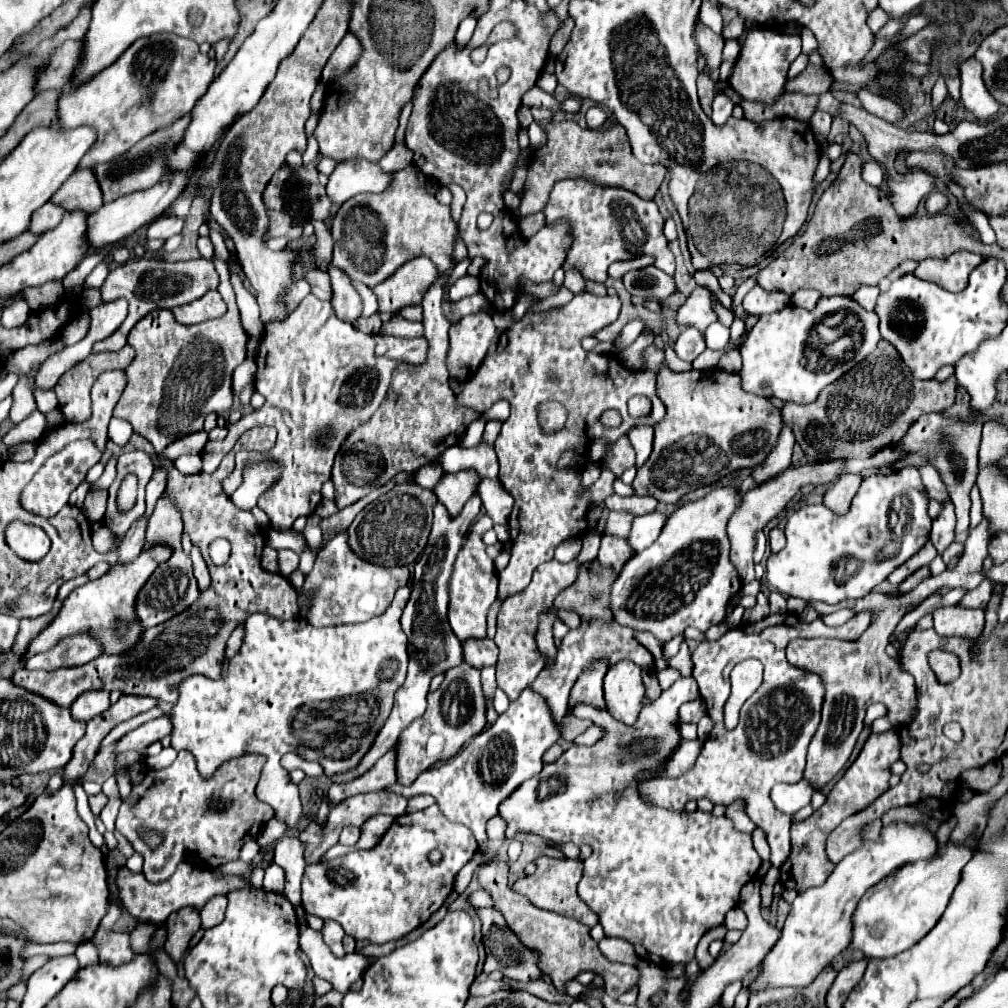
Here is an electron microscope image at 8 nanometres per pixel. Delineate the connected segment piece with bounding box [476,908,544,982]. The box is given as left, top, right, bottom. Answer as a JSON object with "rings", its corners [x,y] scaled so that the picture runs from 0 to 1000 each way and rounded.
{"rings":[[[476,901],[472,905],[478,915],[478,927],[480,927],[480,938],[482,938],[482,956],[480,956],[482,966],[494,962],[500,966],[500,970],[510,972],[510,974],[524,974],[524,972],[532,972],[532,970],[540,968],[538,962],[534,960],[534,944],[522,940],[510,929],[510,925],[504,921],[500,909],[492,901]]]}

